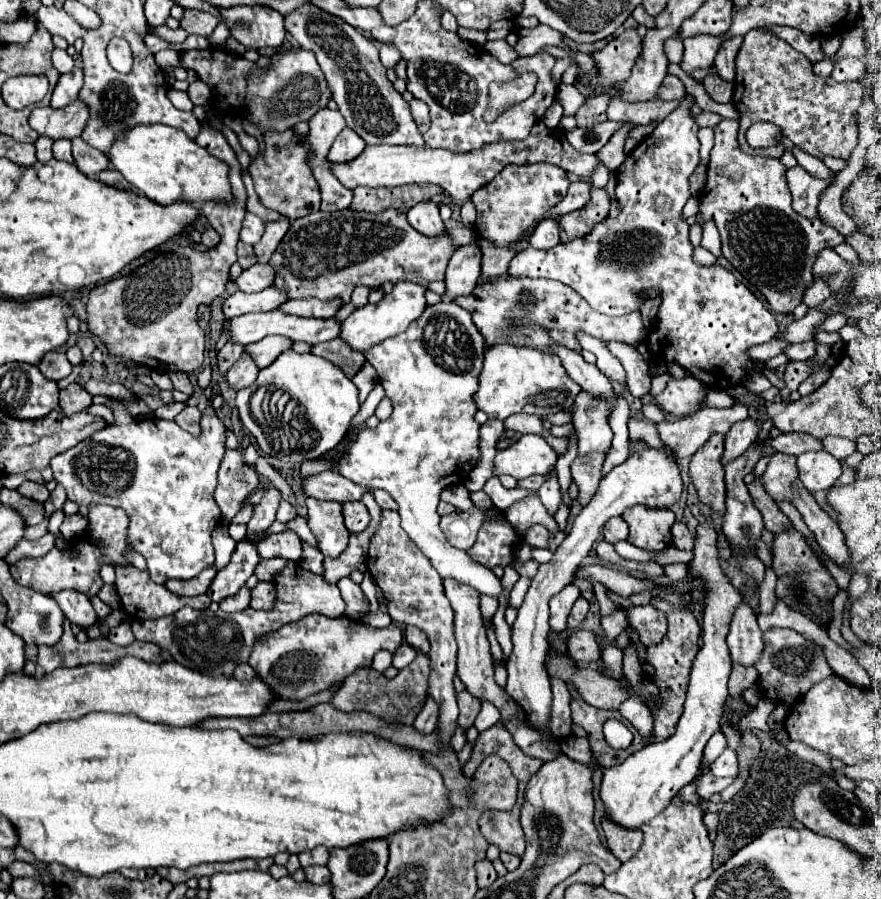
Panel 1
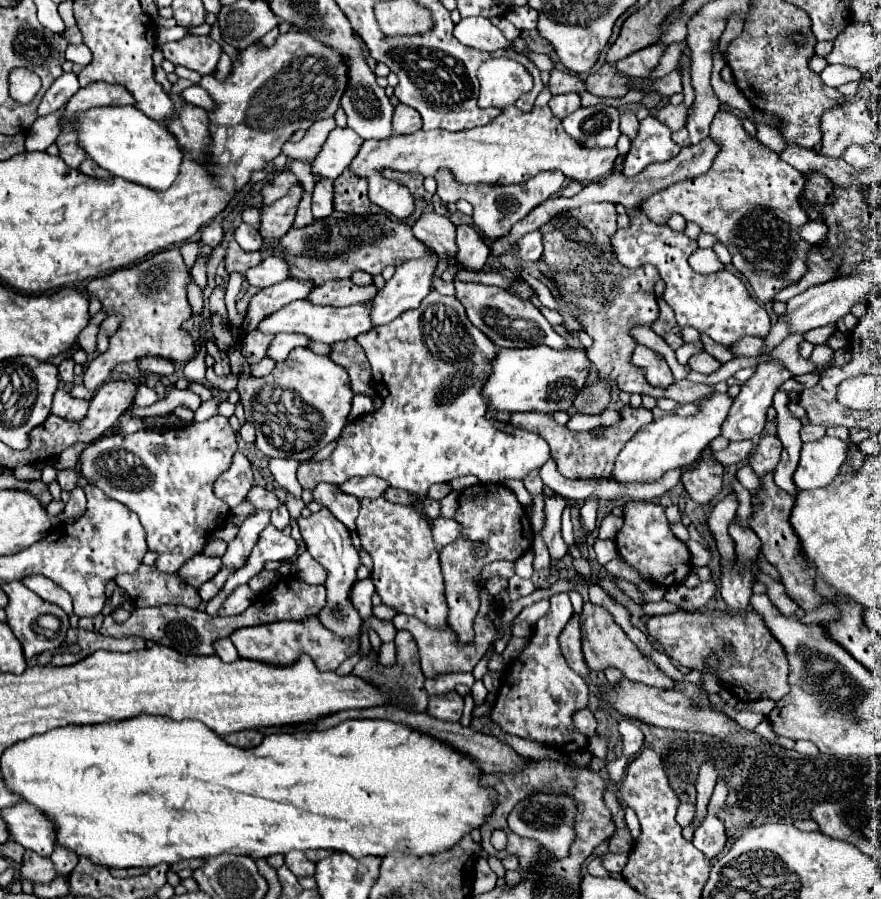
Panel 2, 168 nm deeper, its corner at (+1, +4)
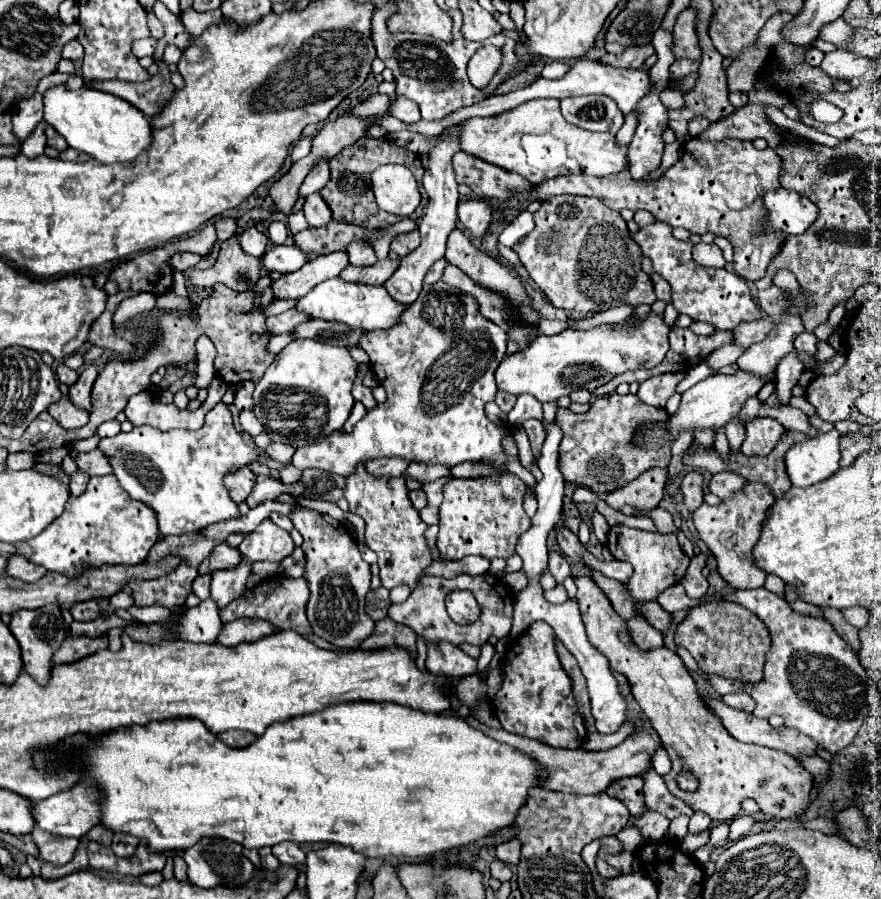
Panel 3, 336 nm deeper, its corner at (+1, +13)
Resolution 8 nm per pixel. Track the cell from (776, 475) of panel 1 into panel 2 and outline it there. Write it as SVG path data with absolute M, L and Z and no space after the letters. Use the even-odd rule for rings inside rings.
M762 436L758 446L752 450L748 462L752 466L752 470L762 476L770 470L776 468L778 464L778 452L782 452L782 446L780 446L780 440L776 436Z

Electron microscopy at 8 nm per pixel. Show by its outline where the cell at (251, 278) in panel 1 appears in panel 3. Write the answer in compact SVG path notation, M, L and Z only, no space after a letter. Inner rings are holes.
M278 245L278 247L272 247L262 257L262 267L266 271L278 271L278 273L296 271L304 263L306 263L306 257L294 245Z

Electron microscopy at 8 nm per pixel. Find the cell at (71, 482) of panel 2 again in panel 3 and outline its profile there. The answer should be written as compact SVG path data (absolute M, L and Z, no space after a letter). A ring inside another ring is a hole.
M94 449L94 451L90 451L90 453L80 453L80 455L76 455L76 465L78 465L78 469L84 469L90 477L110 473L108 457L106 457L100 449Z

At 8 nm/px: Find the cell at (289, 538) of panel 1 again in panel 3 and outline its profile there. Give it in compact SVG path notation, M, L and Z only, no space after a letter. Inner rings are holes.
M264 519L252 533L244 537L238 549L252 563L254 561L282 561L294 551L294 541L288 531L280 529L270 519Z

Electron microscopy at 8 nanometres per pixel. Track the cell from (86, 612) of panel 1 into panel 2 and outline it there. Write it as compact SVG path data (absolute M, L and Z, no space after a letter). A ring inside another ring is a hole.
M32 574L22 580L26 588L30 588L34 594L38 594L42 600L58 604L66 614L72 614L72 598L66 590L62 590L58 584L54 584L50 578L44 578L40 574Z

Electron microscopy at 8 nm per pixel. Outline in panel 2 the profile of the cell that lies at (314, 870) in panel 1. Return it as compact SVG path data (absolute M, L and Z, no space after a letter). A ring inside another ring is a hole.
M288 852L284 856L284 864L288 870L292 870L292 874L296 876L314 876L314 870L316 870L316 864L310 862L304 852Z

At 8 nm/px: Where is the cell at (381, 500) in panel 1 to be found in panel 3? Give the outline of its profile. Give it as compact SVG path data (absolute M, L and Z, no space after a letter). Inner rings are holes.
M410 463L408 469L406 469L406 473L404 473L406 479L416 479L420 483L424 483L424 481L436 481L442 475L450 475L450 469L440 469L436 465L428 467L428 465L420 465L420 463Z

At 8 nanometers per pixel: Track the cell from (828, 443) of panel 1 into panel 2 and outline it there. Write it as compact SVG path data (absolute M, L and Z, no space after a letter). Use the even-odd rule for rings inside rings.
M806 424L806 426L800 428L800 436L802 436L802 442L814 442L814 440L820 440L822 436L826 436L826 428L824 426Z

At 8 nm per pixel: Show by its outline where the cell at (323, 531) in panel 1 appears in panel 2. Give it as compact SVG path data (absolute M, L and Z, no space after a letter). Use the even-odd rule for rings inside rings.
M322 508L320 512L310 514L308 518L300 516L298 528L300 528L300 534L302 534L312 558L316 562L320 562L320 566L324 566L324 570L328 572L328 578L324 582L324 586L328 588L328 604L316 618L320 620L320 624L324 628L332 630L338 638L360 636L360 614L350 602L350 590L358 580L356 570L360 566L360 558L358 558L358 550L352 546L348 530L344 530L344 526L340 526L340 522L336 522L336 518L332 518L328 508Z

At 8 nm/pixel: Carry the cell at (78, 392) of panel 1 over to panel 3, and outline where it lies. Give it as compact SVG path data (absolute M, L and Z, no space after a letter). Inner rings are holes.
M62 397L60 401L52 403L48 407L48 413L64 427L64 429L76 429L88 423L88 413L80 407L76 407L68 397Z

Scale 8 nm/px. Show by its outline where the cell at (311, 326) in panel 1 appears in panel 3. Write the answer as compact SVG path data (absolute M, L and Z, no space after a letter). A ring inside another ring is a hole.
M328 279L320 285L316 285L308 295L300 297L296 303L296 311L308 315L310 319L324 319L324 321L334 321L334 323L344 323L352 329L388 329L392 327L400 313L406 307L392 301L388 297L384 287L370 287L370 285L360 285L360 283L346 283L336 279Z

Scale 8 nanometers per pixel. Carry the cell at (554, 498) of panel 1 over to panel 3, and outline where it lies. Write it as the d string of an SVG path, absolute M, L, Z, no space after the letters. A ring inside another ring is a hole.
M550 551L550 565L548 567L550 567L550 573L554 575L554 579L558 583L562 583L570 575L570 565L562 557L562 553L558 553L558 551Z

